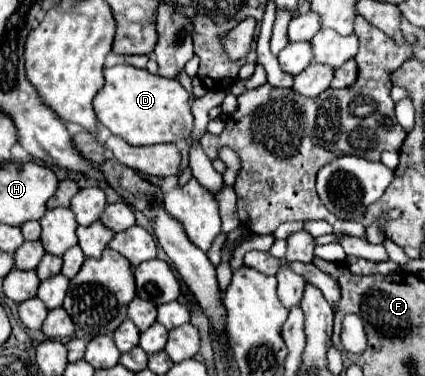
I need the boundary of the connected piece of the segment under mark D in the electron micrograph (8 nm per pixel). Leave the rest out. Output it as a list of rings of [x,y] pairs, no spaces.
[[[129,64],[105,68],[105,86],[93,100],[97,120],[109,128],[111,134],[123,138],[133,146],[151,146],[161,142],[177,142],[191,136],[193,114],[187,90],[163,76],[149,74]]]

